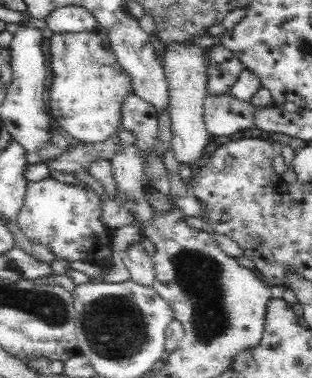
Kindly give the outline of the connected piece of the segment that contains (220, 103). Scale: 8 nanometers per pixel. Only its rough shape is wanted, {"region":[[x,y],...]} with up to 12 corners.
{"region":[[208,94],[204,121],[214,137],[253,127],[256,106]]}

